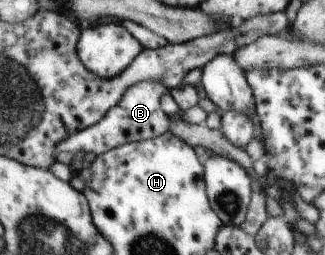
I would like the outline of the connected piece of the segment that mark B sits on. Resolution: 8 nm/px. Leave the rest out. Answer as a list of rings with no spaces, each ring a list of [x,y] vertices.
[[[159,81],[135,83],[135,85],[129,87],[128,91],[125,91],[124,99],[121,99],[119,105],[113,107],[113,110],[110,110],[108,115],[101,119],[100,123],[69,137],[57,147],[57,153],[69,152],[75,154],[82,151],[99,156],[111,151],[111,149],[129,143],[146,141],[164,135],[170,131],[171,127],[169,117],[162,107],[162,99],[170,91],[169,87],[165,87]]]

